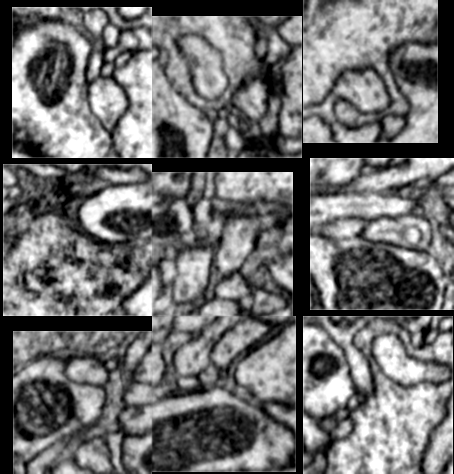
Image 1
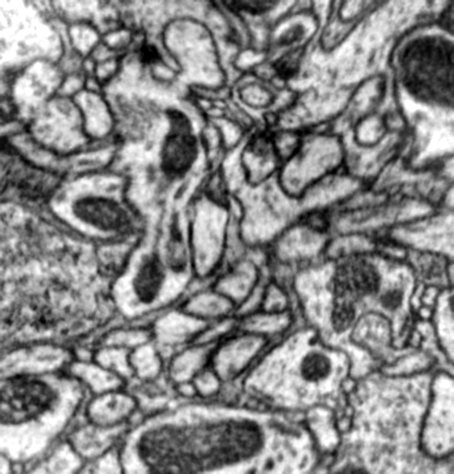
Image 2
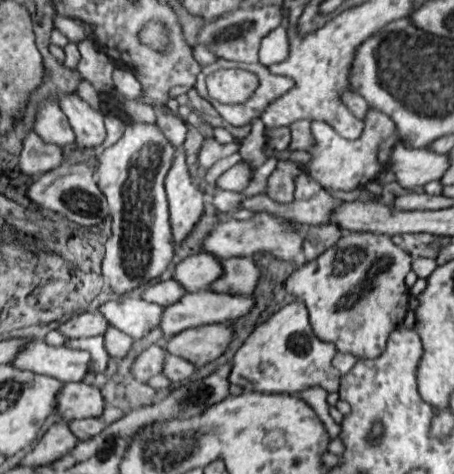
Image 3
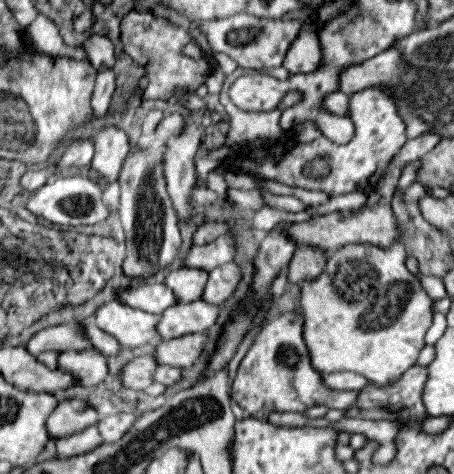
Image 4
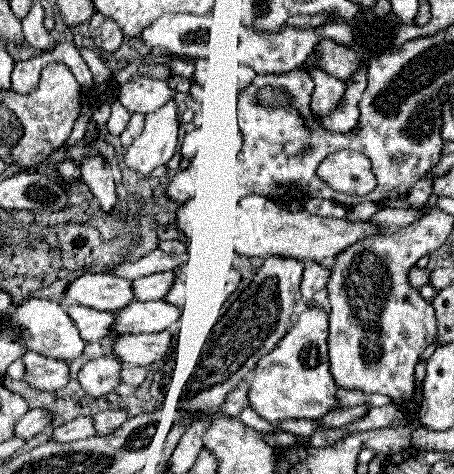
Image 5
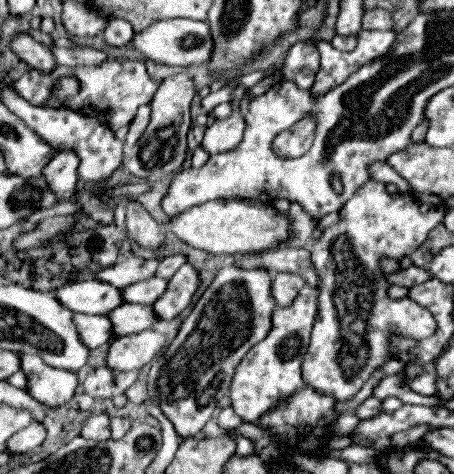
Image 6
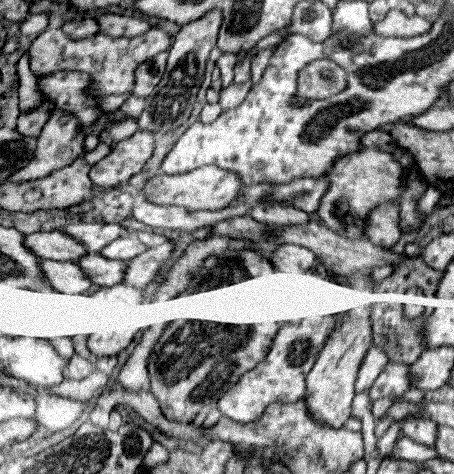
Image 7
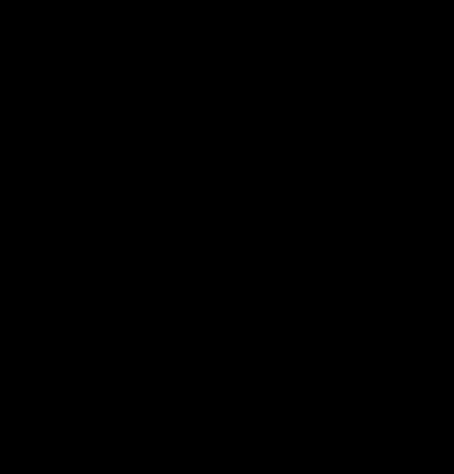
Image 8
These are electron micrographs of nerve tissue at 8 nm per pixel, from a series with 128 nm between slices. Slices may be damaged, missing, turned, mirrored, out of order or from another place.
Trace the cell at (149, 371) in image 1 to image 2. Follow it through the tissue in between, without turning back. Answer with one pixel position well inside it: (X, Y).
(114, 358)

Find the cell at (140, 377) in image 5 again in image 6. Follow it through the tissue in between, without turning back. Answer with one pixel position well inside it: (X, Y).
(123, 380)

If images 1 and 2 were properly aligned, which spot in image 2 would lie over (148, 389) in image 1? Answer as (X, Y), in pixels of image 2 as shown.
(139, 378)

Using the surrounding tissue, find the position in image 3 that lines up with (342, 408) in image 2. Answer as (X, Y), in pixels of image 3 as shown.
(336, 393)

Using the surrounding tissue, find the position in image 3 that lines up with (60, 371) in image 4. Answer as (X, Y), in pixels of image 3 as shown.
(52, 360)

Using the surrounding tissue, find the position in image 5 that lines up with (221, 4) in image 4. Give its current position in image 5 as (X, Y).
(201, 3)

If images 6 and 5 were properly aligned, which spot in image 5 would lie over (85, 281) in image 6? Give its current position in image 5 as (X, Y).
(68, 277)

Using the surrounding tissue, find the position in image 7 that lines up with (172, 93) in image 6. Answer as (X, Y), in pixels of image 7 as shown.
(195, 50)

